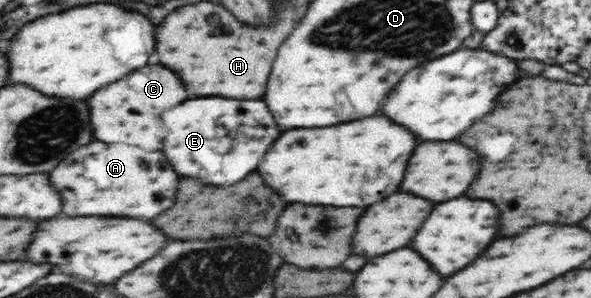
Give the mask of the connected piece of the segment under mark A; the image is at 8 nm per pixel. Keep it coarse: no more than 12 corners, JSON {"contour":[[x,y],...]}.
{"contour":[[104,142],[50,176],[70,216],[156,218],[176,204],[164,152]]}

